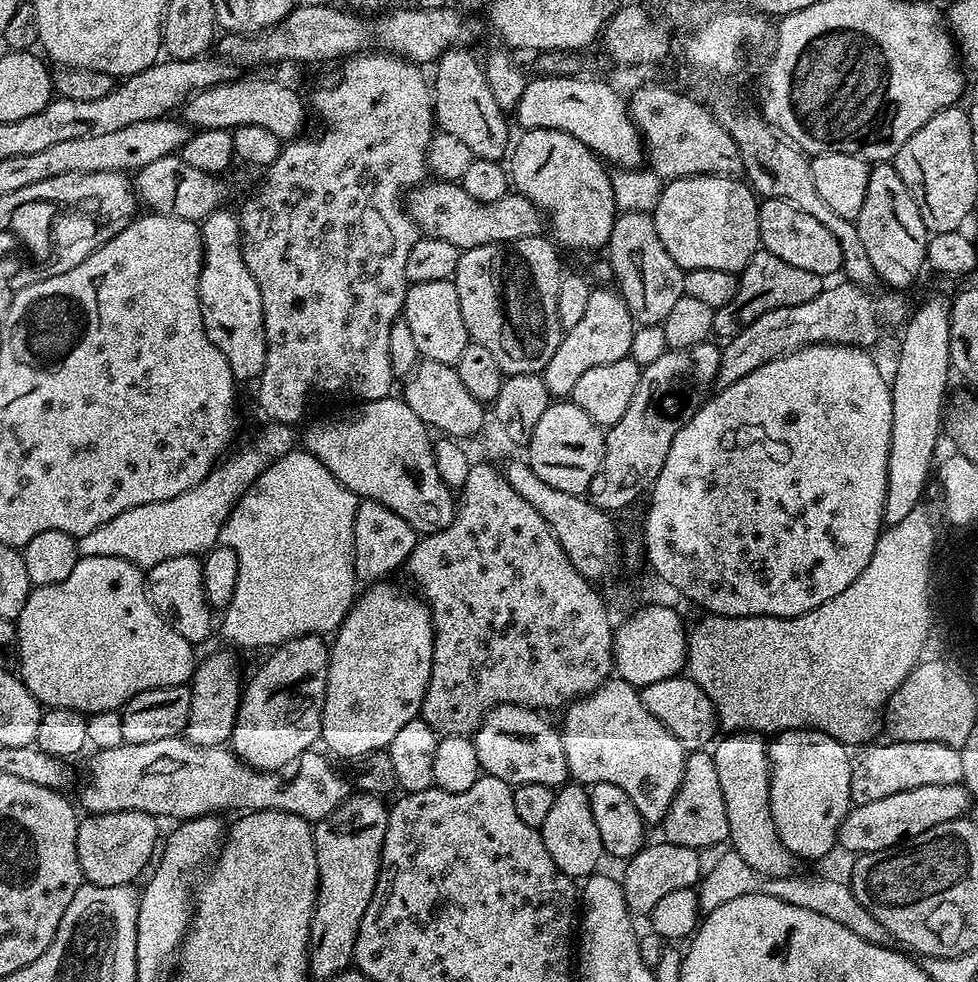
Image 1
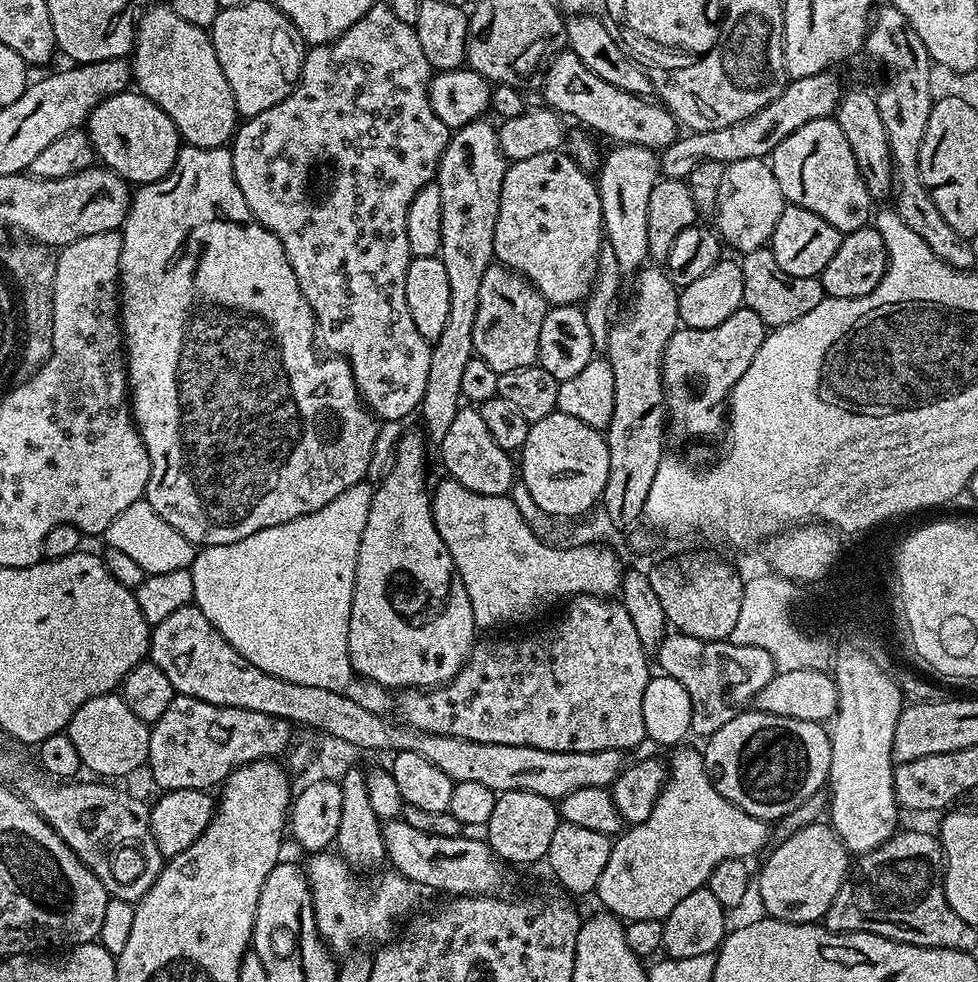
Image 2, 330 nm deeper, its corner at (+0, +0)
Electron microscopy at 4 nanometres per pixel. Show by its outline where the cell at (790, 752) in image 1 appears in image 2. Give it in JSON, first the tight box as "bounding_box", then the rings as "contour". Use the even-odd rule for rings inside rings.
{"bounding_box":[760,822,850,924],"contour":[[[824,822],[806,826],[775,846],[760,868],[760,904],[768,911],[765,913],[773,920],[795,924],[823,921],[850,871],[848,849],[835,830]]]}

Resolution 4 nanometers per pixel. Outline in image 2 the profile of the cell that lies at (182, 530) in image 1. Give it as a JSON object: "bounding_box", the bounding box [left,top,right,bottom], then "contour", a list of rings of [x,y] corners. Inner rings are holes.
{"bounding_box":[102,498,197,574],"contour":[[[147,498],[134,502],[110,522],[110,526],[102,534],[106,541],[107,547],[114,550],[123,550],[127,556],[134,558],[138,566],[146,574],[170,574],[170,570],[182,570],[183,568],[191,569],[192,560],[196,557],[197,549],[166,518],[162,518],[150,506]]]}

